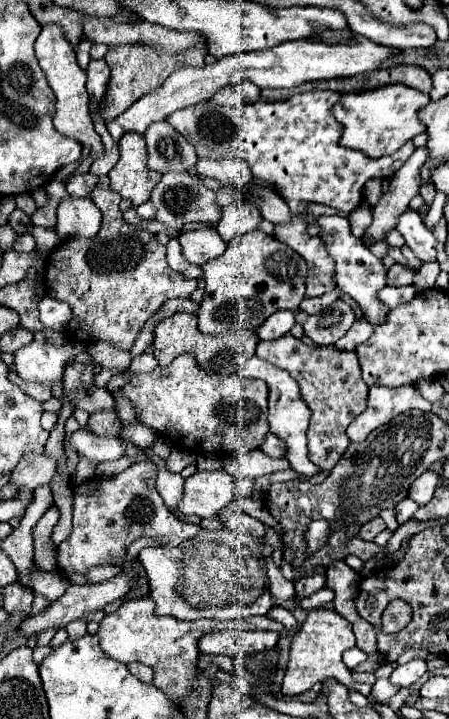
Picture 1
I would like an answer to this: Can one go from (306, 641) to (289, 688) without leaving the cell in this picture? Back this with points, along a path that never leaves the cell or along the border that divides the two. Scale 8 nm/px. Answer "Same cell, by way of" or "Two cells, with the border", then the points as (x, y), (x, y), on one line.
Same cell, by way of (307, 672)

